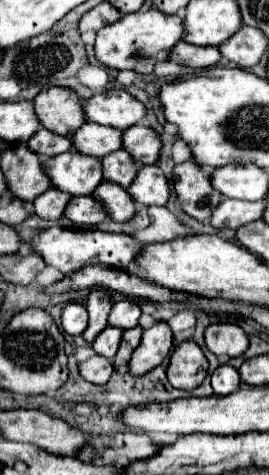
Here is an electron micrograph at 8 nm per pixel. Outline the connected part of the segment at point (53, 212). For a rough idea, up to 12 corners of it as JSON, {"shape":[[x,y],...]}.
{"shape":[[49,189],[35,199],[41,219],[59,219],[69,193]]}

